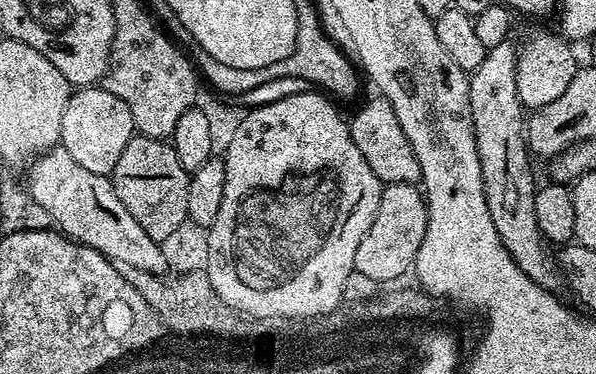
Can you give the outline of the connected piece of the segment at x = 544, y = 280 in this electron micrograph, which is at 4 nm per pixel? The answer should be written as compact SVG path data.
M512 41L495 44L495 48L486 50L483 64L469 74L469 103L475 128L475 148L479 152L479 164L483 172L487 212L491 212L491 220L495 220L495 232L499 232L515 264L519 264L519 268L523 268L531 280L535 280L544 290L557 292L562 289L563 275L554 255L549 255L550 247L539 232L539 224L535 224L535 181L533 170L529 167L531 151L525 141L523 107L515 88L517 50L513 45Z

